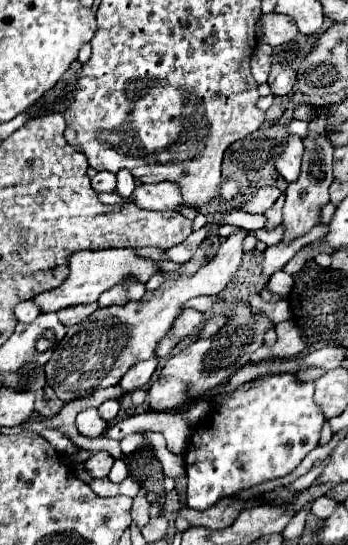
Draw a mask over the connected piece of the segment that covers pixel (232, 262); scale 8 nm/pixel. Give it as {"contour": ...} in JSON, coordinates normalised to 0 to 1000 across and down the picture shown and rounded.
{"contour":[[[698,420],[652,435],[624,468],[583,483],[549,508],[474,512],[457,530],[422,534],[405,552],[371,552],[359,560],[319,560],[296,567],[284,563],[279,571],[267,571],[267,578],[256,578],[256,585],[239,585],[233,593],[198,600],[193,615],[164,633],[164,644],[152,644],[147,659],[129,670],[135,703],[152,710],[152,717],[187,739],[227,728],[256,728],[273,721],[273,714],[336,706],[342,695],[394,662],[434,659],[445,651],[451,629],[486,611],[503,585],[526,571],[532,552],[572,541],[624,541],[670,512],[675,497],[693,486],[698,439]]]}

